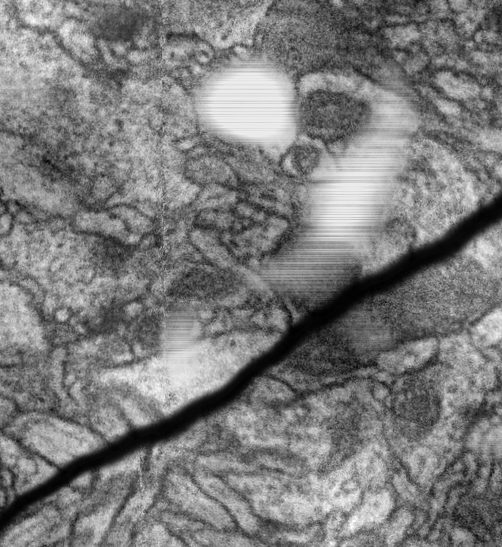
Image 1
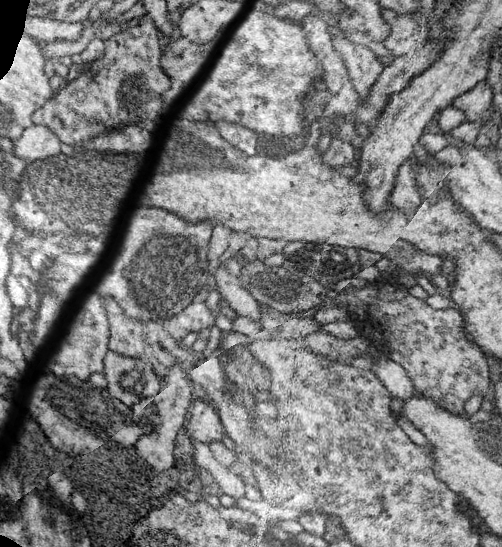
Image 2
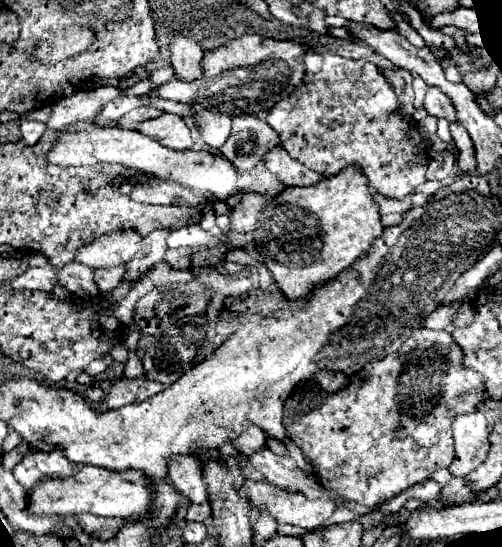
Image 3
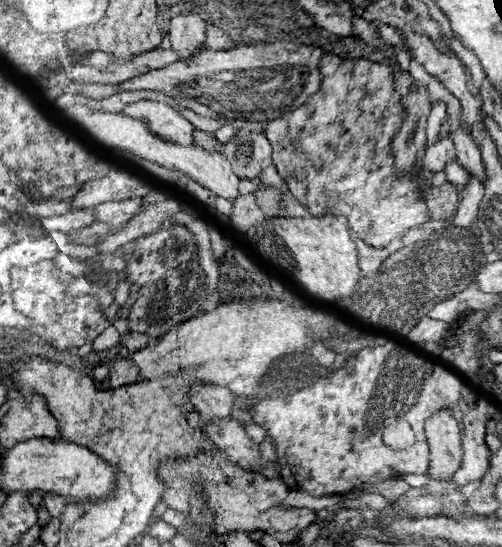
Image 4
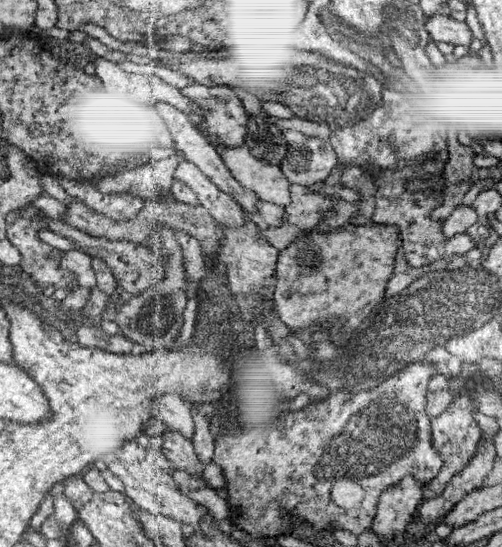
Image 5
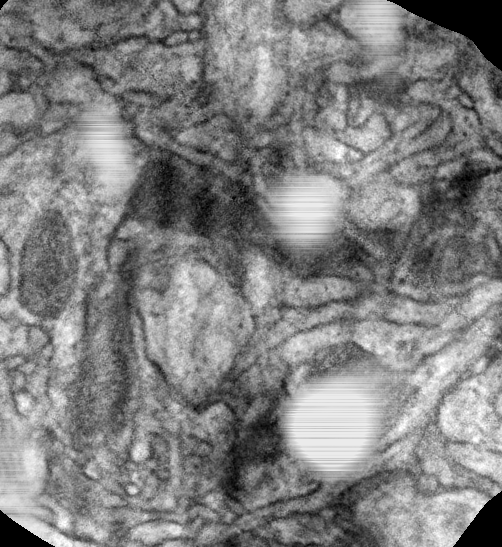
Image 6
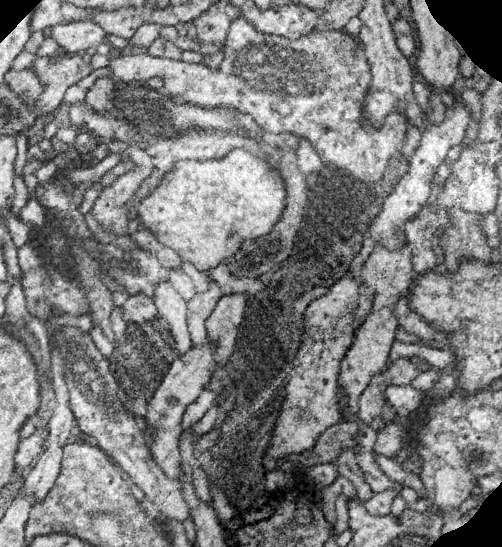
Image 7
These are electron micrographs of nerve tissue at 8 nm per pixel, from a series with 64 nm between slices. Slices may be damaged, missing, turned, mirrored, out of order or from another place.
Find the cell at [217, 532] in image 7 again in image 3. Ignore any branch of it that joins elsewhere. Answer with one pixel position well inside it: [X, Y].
[199, 170]

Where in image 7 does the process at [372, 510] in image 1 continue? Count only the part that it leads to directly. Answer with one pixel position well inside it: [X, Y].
[290, 21]

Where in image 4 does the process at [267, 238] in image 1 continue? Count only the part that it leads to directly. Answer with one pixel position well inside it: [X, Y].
[248, 210]

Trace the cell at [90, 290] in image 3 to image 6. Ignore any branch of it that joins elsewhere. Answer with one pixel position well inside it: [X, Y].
[452, 170]

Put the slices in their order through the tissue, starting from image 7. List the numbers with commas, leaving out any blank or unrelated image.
7, 6, 5, 4, 3, 2, 1

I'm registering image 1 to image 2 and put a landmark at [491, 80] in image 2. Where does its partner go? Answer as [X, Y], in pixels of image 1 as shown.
[67, 525]

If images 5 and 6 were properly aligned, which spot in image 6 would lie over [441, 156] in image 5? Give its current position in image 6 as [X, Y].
[231, 490]

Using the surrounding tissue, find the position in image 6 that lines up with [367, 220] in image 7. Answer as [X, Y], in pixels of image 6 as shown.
[185, 164]

